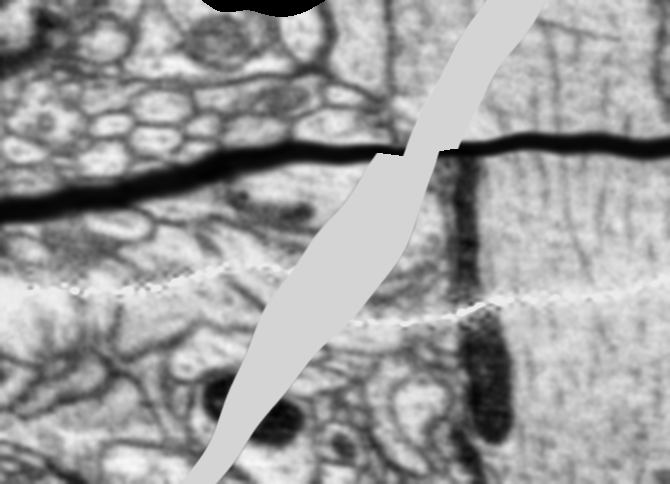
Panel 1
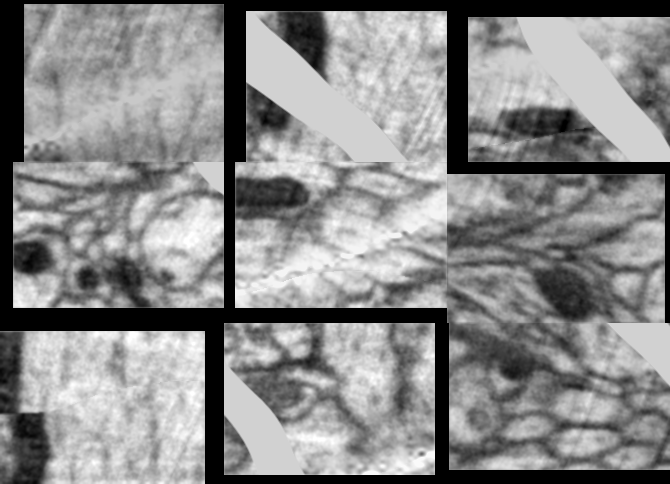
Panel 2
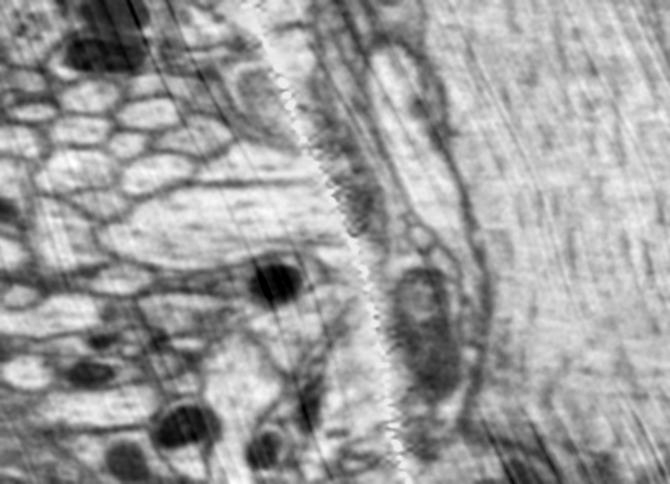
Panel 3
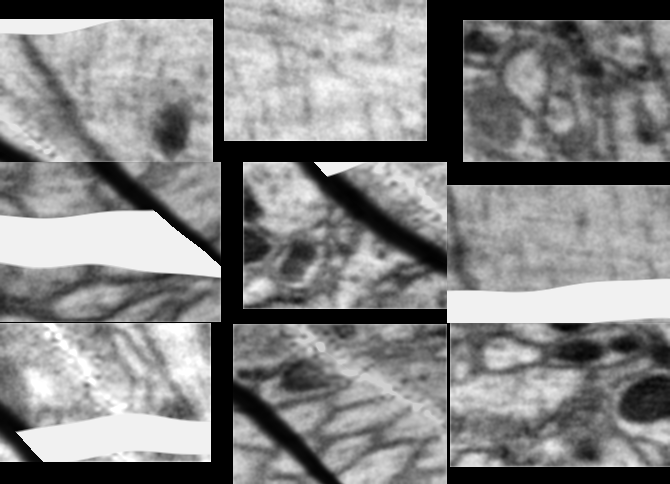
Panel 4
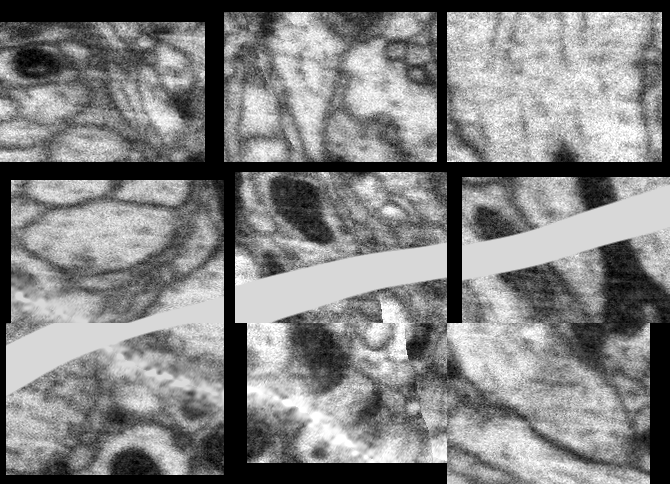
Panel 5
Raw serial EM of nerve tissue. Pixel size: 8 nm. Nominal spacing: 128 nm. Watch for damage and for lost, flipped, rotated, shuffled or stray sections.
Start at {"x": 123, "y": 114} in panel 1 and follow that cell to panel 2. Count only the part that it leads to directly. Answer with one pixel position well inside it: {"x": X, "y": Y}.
{"x": 537, "y": 427}

